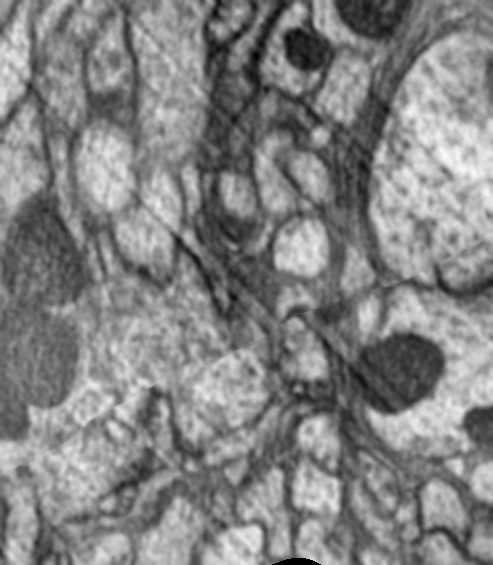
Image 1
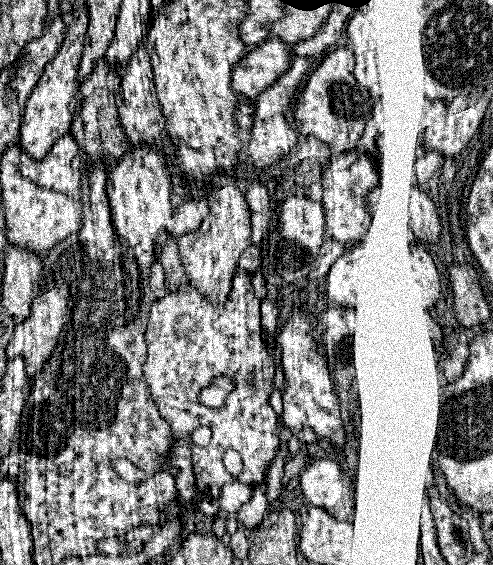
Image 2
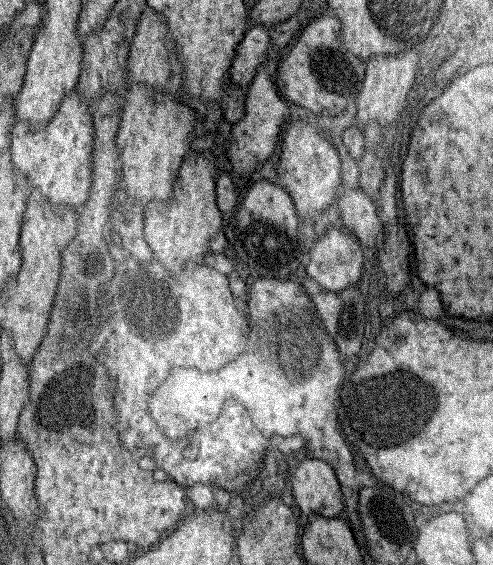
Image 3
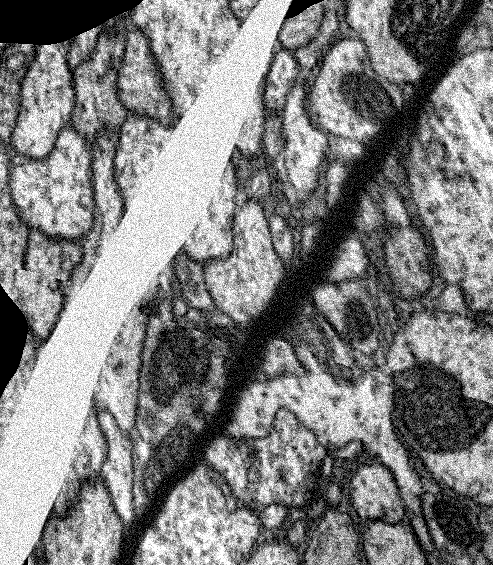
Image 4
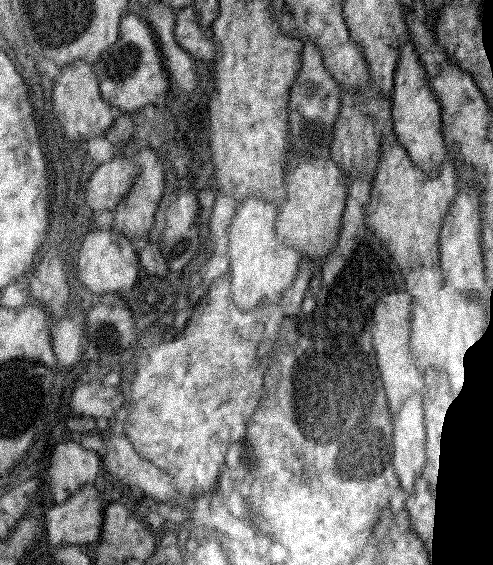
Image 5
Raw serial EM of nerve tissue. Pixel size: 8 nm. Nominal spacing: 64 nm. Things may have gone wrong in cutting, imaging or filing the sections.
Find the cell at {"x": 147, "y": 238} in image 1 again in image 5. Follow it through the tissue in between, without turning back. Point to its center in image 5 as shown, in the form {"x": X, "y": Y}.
{"x": 259, "y": 269}

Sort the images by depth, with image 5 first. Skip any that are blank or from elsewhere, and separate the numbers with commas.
5, 1, 2, 4, 3

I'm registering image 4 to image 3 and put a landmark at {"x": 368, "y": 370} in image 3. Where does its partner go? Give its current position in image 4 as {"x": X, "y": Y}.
{"x": 386, "y": 365}

